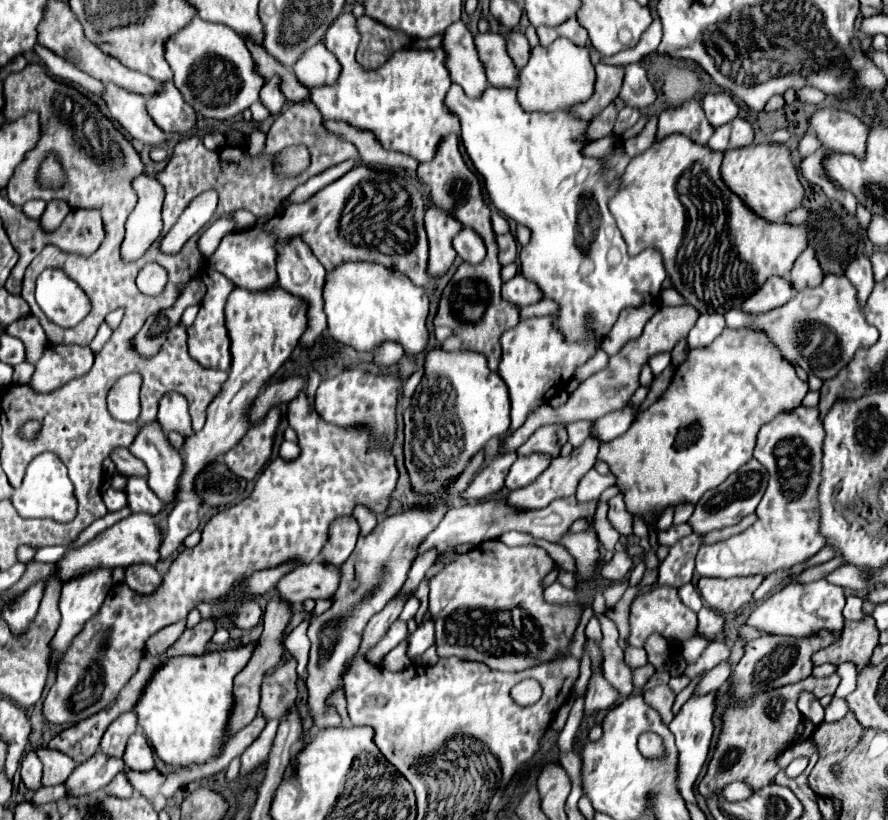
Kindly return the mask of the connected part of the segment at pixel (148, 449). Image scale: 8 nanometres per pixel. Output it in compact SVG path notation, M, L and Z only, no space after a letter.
M152 422L144 430L140 430L128 450L148 466L148 486L152 488L152 492L164 504L174 502L180 490L184 462L180 454L170 446L160 424Z

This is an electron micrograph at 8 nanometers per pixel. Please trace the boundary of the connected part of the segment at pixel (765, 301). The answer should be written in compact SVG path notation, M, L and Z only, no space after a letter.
M772 276L756 294L752 294L744 304L742 310L746 312L766 312L768 308L778 308L786 304L794 296L790 278Z

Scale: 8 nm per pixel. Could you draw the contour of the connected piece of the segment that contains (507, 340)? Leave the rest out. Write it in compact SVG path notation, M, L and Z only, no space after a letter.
M550 316L528 318L516 328L506 330L500 338L502 360L498 366L498 374L508 386L510 404L512 404L512 426L508 432L520 428L520 424L524 424L526 416L534 408L546 404L556 392L564 390L572 378L572 372L580 364L584 364L584 360L588 360L592 352L600 348L598 338L582 344L566 344L564 336L560 336L560 332L554 326L550 326L550 320L552 320Z

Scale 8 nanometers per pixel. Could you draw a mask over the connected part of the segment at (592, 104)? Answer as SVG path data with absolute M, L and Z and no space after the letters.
M596 64L596 90L592 98L580 106L576 106L572 112L582 120L592 120L598 116L620 92L622 86L622 66L608 66L608 64Z

